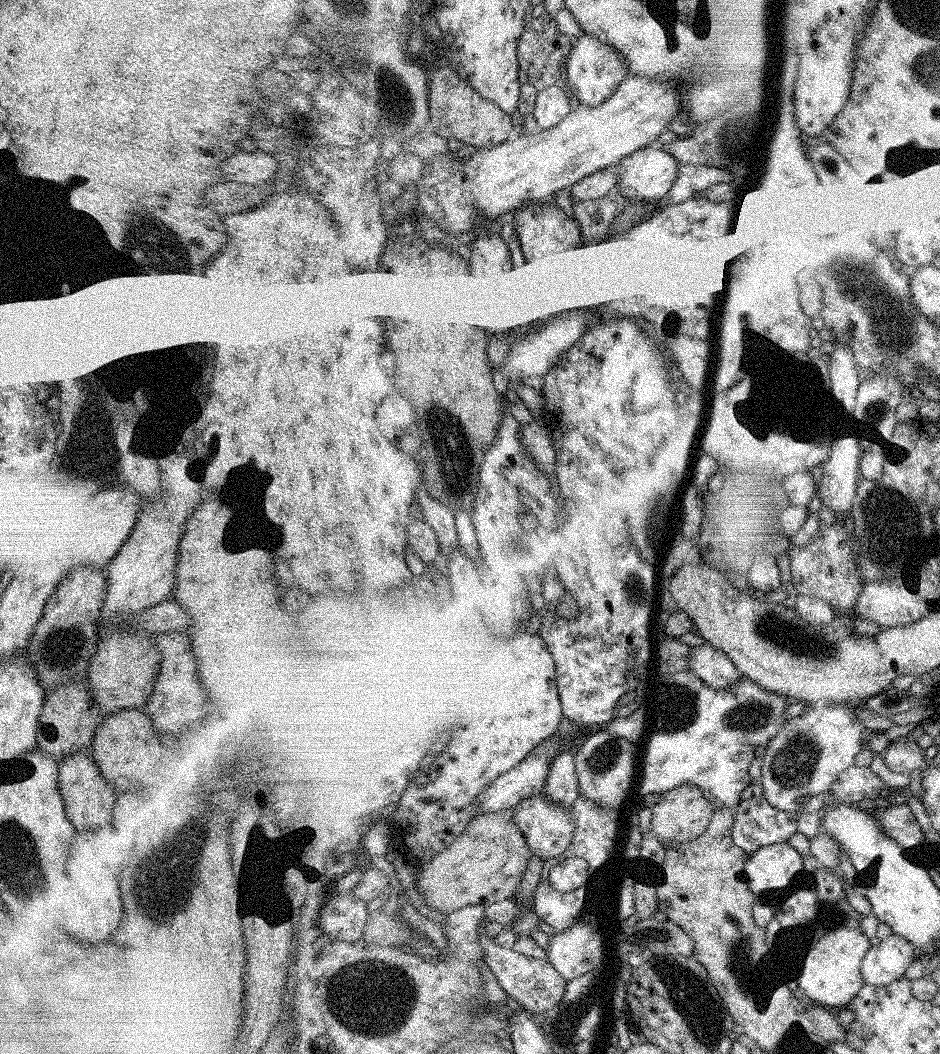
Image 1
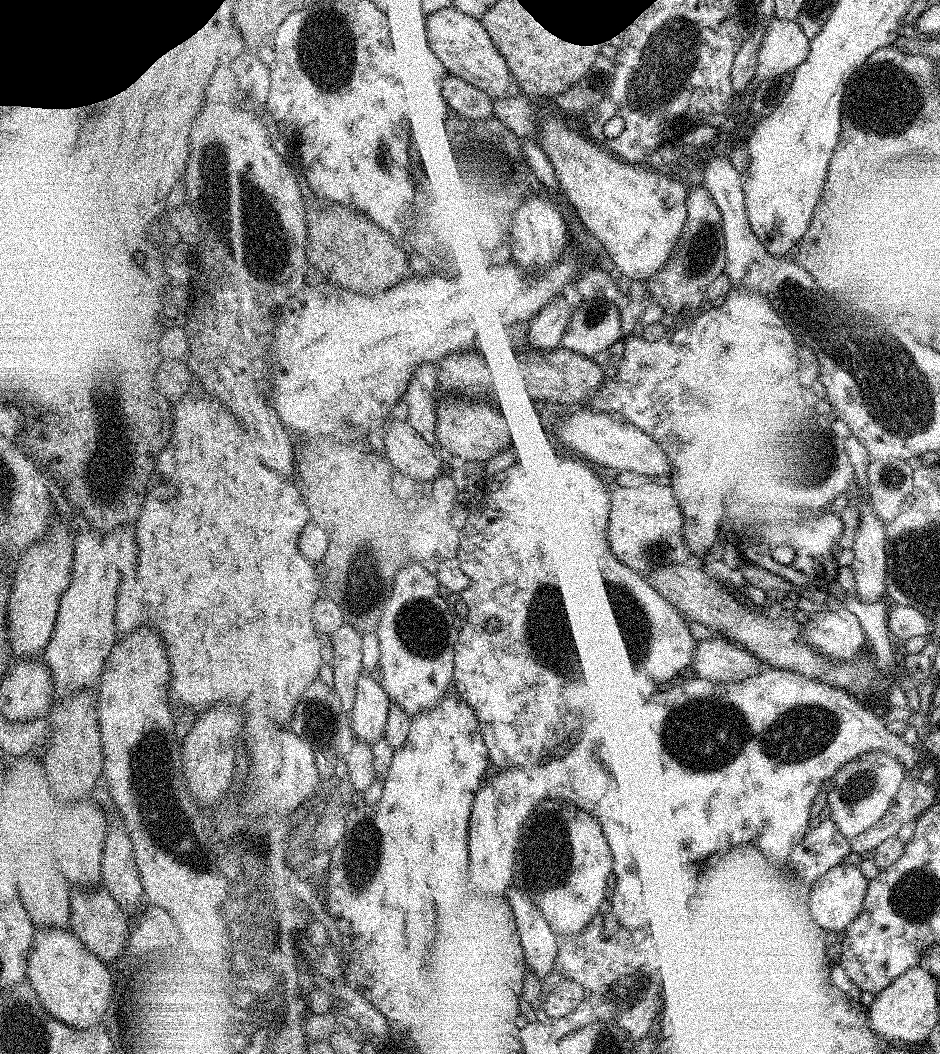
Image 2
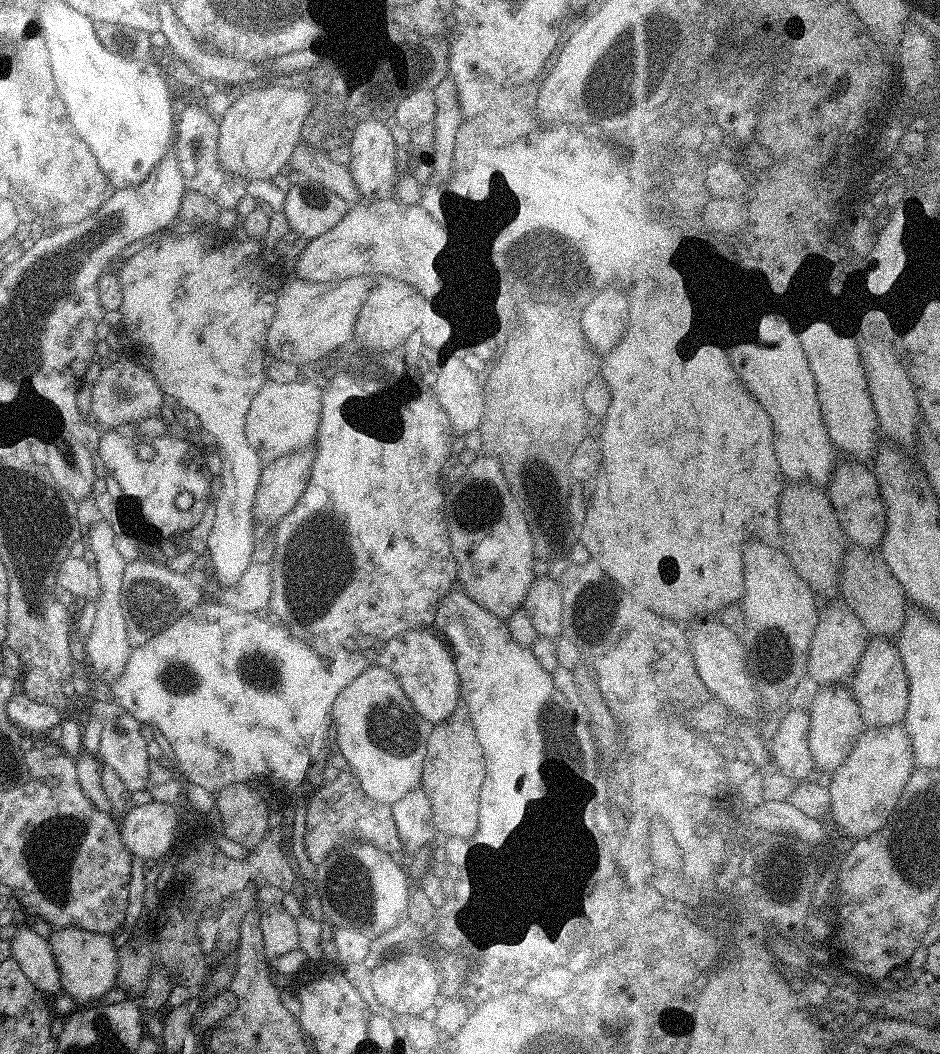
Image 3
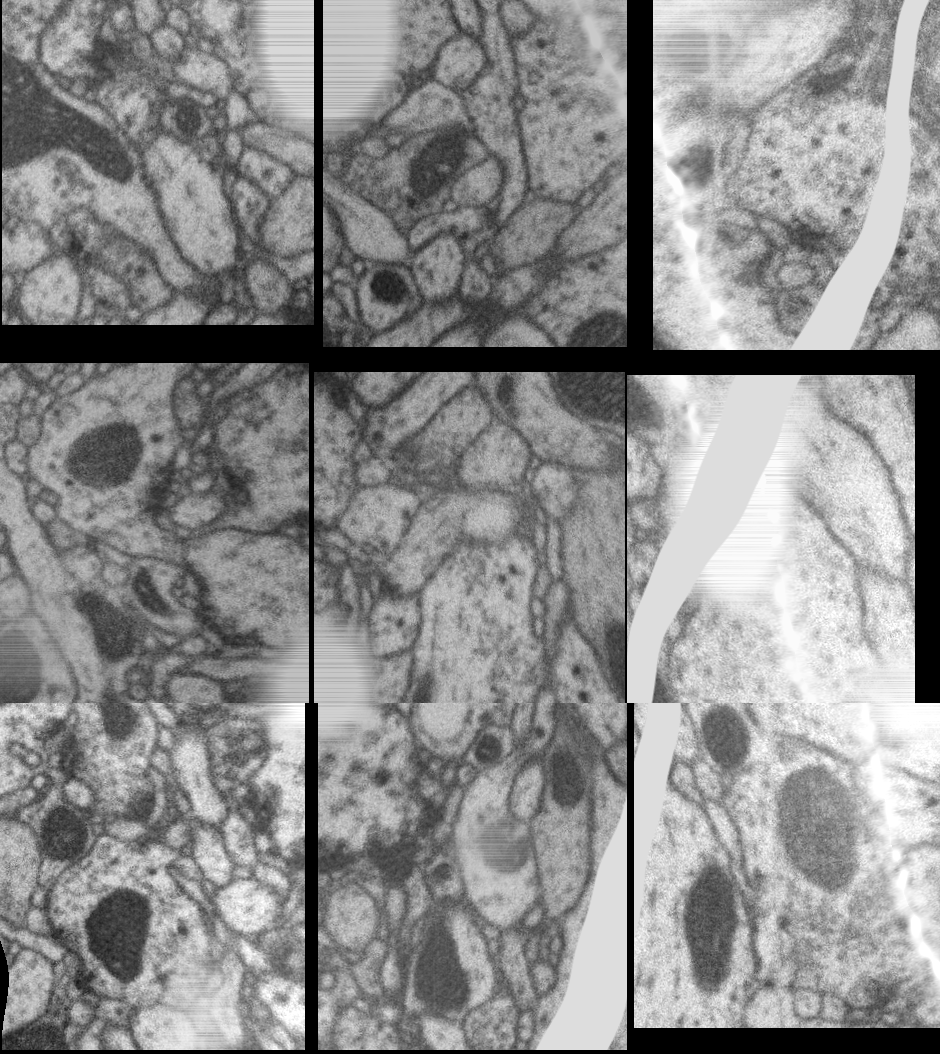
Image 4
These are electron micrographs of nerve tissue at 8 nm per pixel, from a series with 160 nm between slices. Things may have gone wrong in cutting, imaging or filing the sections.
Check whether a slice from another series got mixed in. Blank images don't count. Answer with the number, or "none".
none

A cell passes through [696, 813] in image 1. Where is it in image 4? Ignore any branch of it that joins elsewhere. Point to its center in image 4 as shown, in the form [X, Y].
[350, 918]

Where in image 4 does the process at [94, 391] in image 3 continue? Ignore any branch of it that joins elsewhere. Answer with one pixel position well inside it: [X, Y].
[190, 512]

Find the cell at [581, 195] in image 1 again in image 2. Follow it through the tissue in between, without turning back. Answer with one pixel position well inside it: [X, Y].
[548, 326]

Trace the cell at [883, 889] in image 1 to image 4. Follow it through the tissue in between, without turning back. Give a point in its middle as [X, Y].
[23, 995]

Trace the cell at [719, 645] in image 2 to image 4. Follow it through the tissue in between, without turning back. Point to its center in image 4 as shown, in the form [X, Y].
[389, 677]

